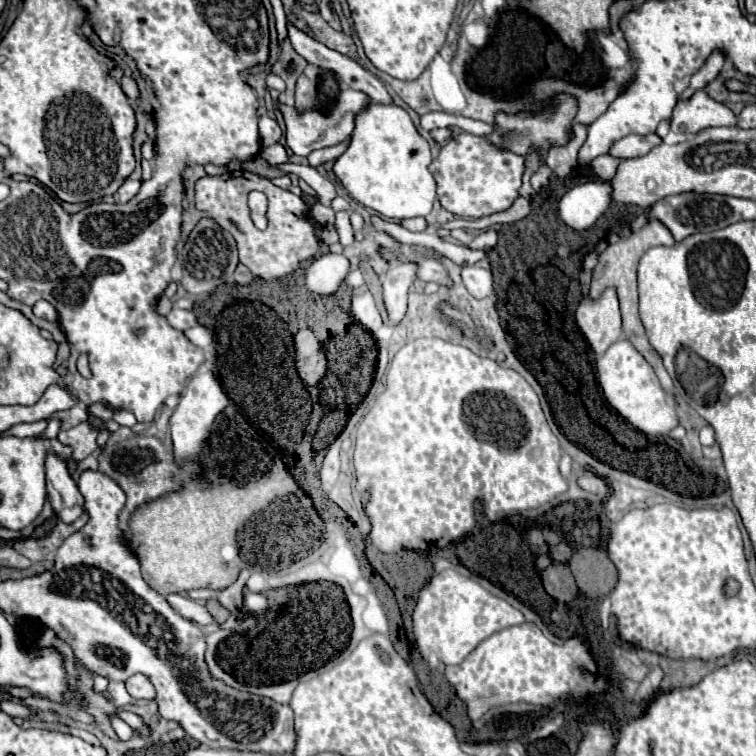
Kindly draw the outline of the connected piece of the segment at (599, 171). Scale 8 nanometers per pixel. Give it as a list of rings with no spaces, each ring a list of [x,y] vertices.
[[[604,154],[591,162],[593,172],[602,180],[610,181],[615,175],[620,159]]]

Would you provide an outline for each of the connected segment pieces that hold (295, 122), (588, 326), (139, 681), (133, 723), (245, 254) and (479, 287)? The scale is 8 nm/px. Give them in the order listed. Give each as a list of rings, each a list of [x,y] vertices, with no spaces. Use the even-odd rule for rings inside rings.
[[[342,89],[328,115],[320,113],[318,109],[300,113],[296,107],[280,105],[284,119],[286,119],[286,149],[290,149],[294,155],[308,157],[316,149],[324,149],[324,147],[330,147],[330,145],[336,145],[336,143],[348,139],[354,129],[356,113],[362,113],[370,103],[372,103],[372,99],[366,93],[360,93],[356,89]]]
[[[606,289],[598,301],[582,299],[576,311],[576,323],[584,333],[594,355],[602,355],[612,343],[622,339],[620,305],[614,289]]]
[[[142,673],[132,675],[126,685],[136,685],[136,699],[154,699],[156,697],[156,689],[152,685],[152,681],[148,677],[144,677]]]
[[[124,711],[124,713],[118,713],[120,715],[120,719],[124,719],[132,729],[138,729],[140,733],[148,733],[148,729],[144,727],[144,723],[142,723],[142,719],[138,717],[138,715],[134,715],[134,713],[128,713],[128,711]]]
[[[244,171],[224,173],[220,177],[202,177],[196,183],[196,207],[208,213],[222,229],[230,231],[236,239],[236,247],[240,253],[240,263],[244,263],[252,275],[262,277],[266,281],[278,279],[298,269],[300,261],[310,259],[320,249],[320,241],[314,233],[314,223],[306,219],[308,207],[302,197],[274,187],[270,179],[258,177]],[[262,191],[268,197],[268,229],[260,231],[250,219],[248,209],[248,193]]]
[[[468,265],[462,269],[462,281],[468,293],[474,299],[486,299],[494,295],[494,281],[492,273],[480,265]]]

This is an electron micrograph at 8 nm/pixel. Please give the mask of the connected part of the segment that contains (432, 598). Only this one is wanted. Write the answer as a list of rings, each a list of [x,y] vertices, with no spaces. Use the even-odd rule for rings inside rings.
[[[444,569],[420,589],[412,621],[416,645],[424,659],[434,653],[444,665],[456,665],[492,633],[512,625],[522,625],[524,615],[504,599],[490,595],[482,585],[468,579],[458,569]]]

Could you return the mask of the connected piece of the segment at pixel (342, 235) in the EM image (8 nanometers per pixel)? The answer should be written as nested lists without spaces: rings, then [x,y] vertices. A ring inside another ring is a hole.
[[[340,211],[336,213],[334,227],[339,235],[340,244],[345,247],[354,242],[354,231],[347,212]]]

